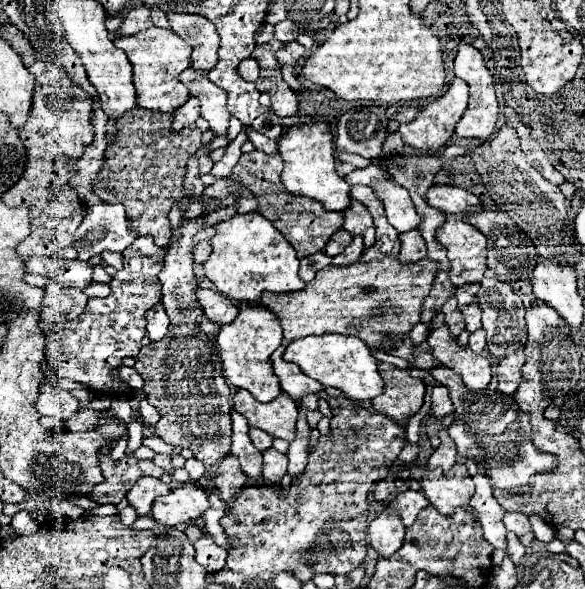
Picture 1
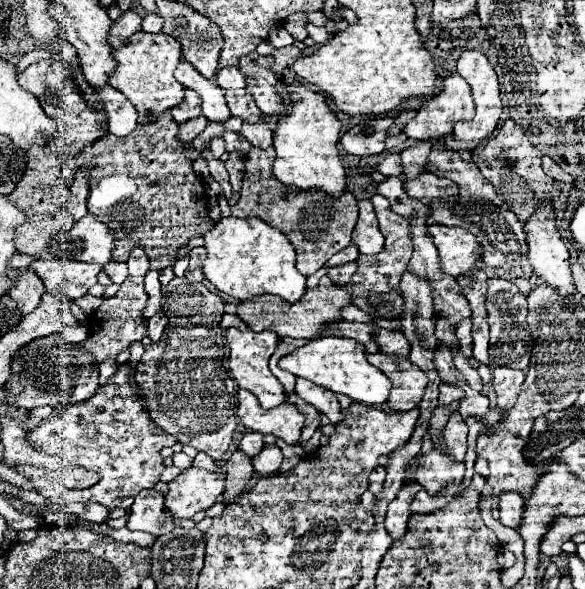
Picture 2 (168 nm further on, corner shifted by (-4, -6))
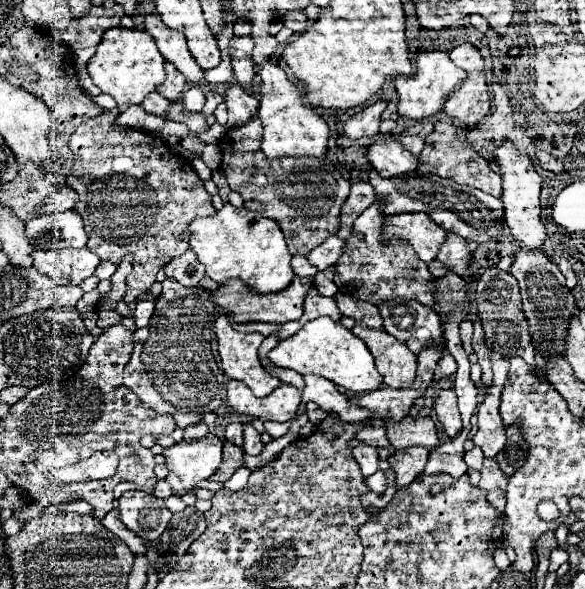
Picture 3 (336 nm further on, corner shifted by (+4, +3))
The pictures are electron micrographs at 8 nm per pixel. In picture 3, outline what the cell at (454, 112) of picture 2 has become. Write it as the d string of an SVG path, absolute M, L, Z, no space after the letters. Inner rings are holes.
M419 51L415 63L417 63L417 67L415 67L413 77L395 77L395 89L399 93L397 113L421 121L429 115L435 115L439 109L443 109L445 99L451 93L455 93L455 89L459 89L459 85L463 85L465 71L461 67L457 67L449 59L449 55L443 51Z

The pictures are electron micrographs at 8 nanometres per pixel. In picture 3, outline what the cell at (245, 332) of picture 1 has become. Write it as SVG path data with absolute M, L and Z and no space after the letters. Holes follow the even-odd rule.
M219 315L213 323L215 327L215 335L217 335L217 349L219 349L219 355L221 355L221 363L223 363L223 371L229 379L237 379L237 381L243 381L253 393L255 397L267 397L269 393L273 393L279 385L279 379L271 377L263 365L259 363L259 357L257 357L257 349L263 341L263 335L259 333L239 333L231 327L229 323L229 317L227 315Z

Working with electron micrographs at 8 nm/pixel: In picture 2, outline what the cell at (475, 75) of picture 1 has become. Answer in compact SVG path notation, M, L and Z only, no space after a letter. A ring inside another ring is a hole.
M465 50L461 54L461 58L457 60L457 72L467 80L467 84L473 90L473 98L475 98L475 116L471 122L461 122L455 126L453 134L457 140L463 142L481 142L485 138L489 138L493 134L493 130L499 124L499 118L503 110L501 96L499 96L499 82L497 82L497 74L493 72L489 60L485 58L485 54L481 54L479 50Z

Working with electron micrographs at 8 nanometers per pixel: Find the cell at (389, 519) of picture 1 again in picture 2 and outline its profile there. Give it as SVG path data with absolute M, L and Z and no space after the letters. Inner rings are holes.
M409 482L405 484L397 498L389 504L387 514L385 514L385 530L393 540L401 540L407 532L407 520L411 516L409 512L409 504L413 502L415 494L419 492L419 484L417 482Z

